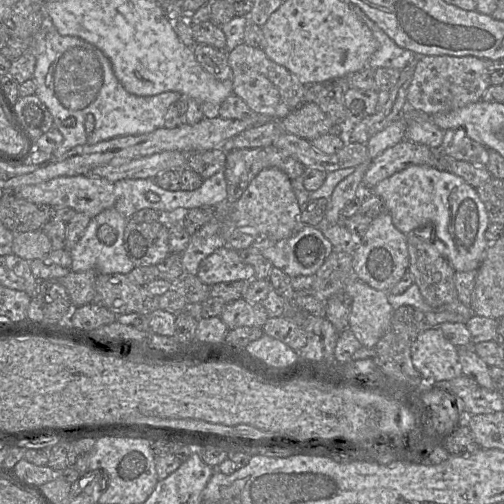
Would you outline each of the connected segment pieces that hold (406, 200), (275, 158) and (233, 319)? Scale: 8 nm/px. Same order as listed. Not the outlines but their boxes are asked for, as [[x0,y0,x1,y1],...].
[[371,165,490,272],[224,146,310,206],[220,298,268,330]]

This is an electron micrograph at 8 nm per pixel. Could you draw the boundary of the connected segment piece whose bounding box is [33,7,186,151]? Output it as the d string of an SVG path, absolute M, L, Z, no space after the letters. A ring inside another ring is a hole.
M44 7L44 19L43 19L43 22L41 24L41 27L40 27L39 31L36 33L36 35L33 37L33 51L34 51L34 54L36 56L36 66L35 66L34 74L33 74L33 78L34 78L36 85L37 85L35 95L45 104L45 106L47 107L47 109L49 110L49 112L51 113L51 115L53 117L54 127L56 127L61 132L61 134L63 135L62 151L68 151L68 150L70 150L70 149L72 149L76 146L79 146L79 145L92 145L92 144L96 144L98 142L110 140L110 139L117 138L117 137L141 135L141 134L147 134L147 133L153 132L153 131L159 129L159 128L164 127L164 117L165 117L165 114L166 114L169 106L171 106L173 103L175 103L176 101L178 101L180 99L186 99L181 94L179 94L177 92L172 92L172 91L163 92L163 93L160 93L160 94L154 95L154 96L136 96L136 95L128 93L124 89L124 87L121 85L121 83L118 81L118 79L116 78L116 76L113 72L113 69L112 69L112 65L111 65L109 59L103 54L103 52L101 50L99 50L97 47L95 47L94 45L90 44L89 42L86 42L85 40L83 40L79 37L60 35L59 32L56 30L56 28L53 26L50 17L48 15L45 15L45 7ZM88 115L92 115L93 118L94 118L94 129L91 133L87 133L86 129L85 129L85 121L86 121L86 118L87 118Z

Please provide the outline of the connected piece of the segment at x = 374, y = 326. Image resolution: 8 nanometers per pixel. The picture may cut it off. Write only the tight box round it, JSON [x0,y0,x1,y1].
[344,277,394,348]

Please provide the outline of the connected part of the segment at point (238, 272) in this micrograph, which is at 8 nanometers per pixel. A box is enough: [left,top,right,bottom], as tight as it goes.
[197,247,255,286]

